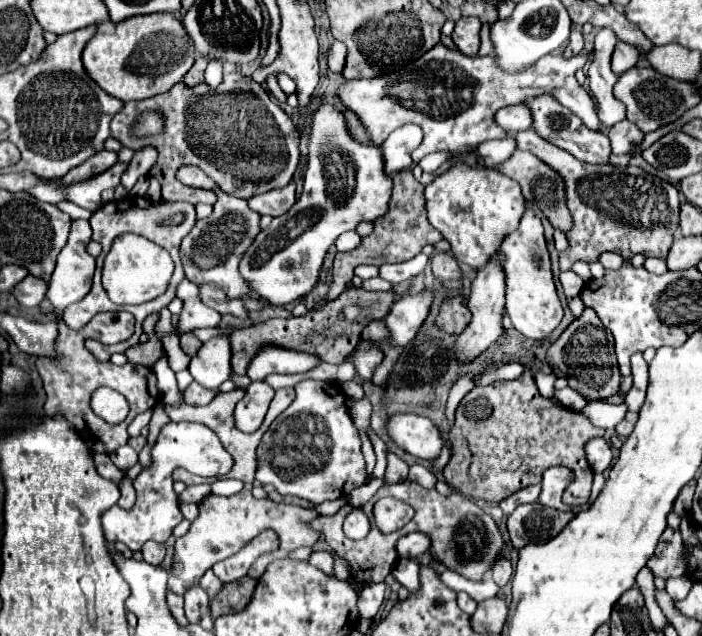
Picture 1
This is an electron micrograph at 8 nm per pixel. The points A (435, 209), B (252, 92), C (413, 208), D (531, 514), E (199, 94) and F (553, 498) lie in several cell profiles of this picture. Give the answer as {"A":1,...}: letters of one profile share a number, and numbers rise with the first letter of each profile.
{"A":1,"B":2,"C":3,"D":4,"E":2,"F":5}

